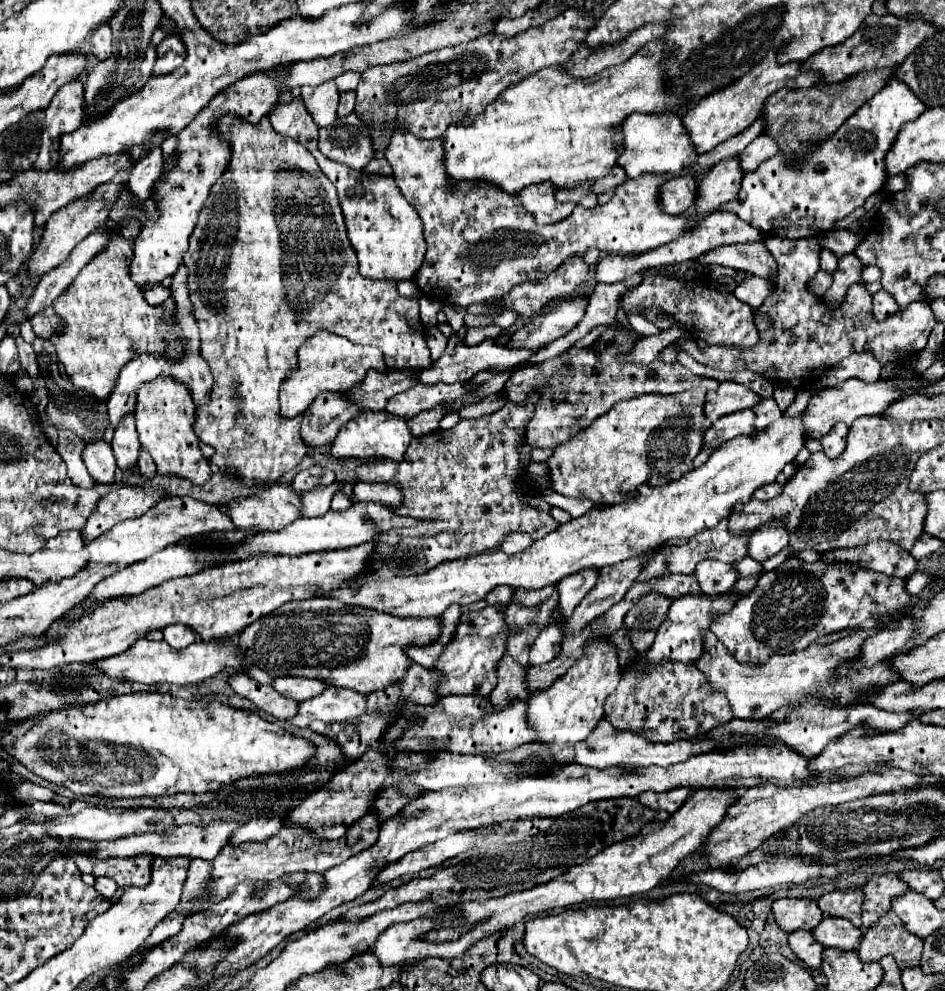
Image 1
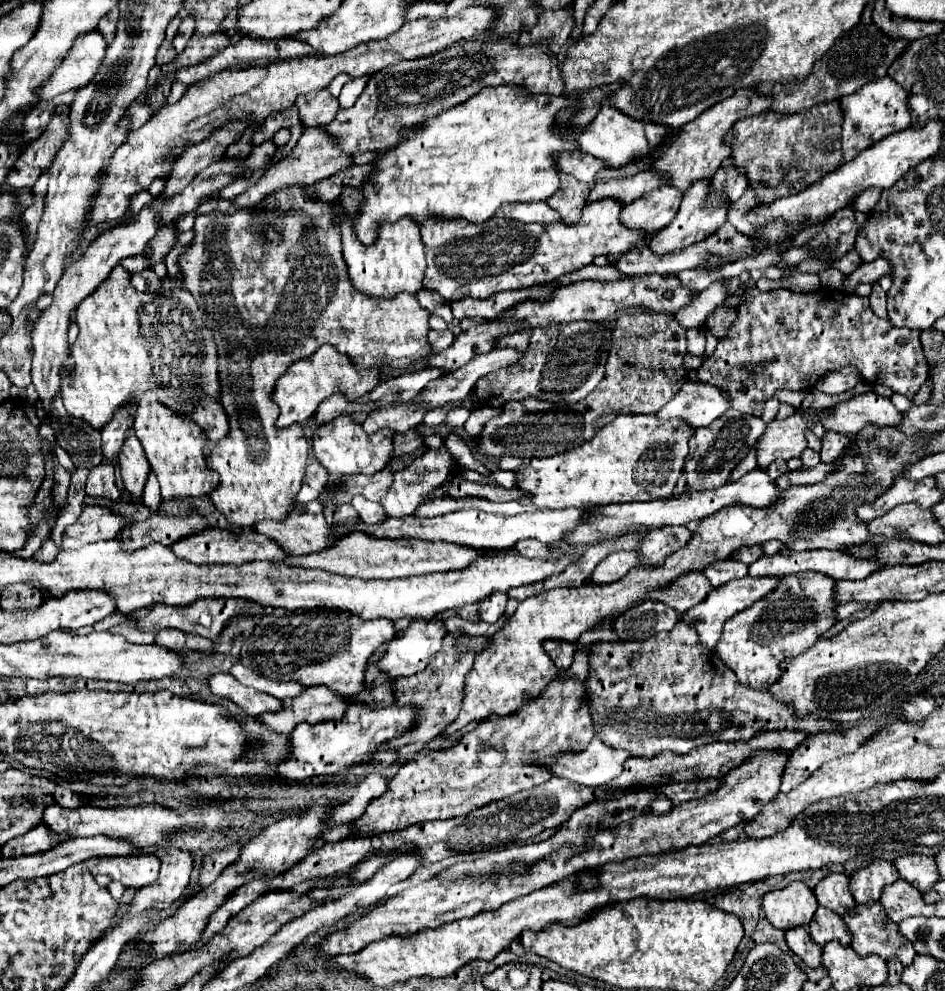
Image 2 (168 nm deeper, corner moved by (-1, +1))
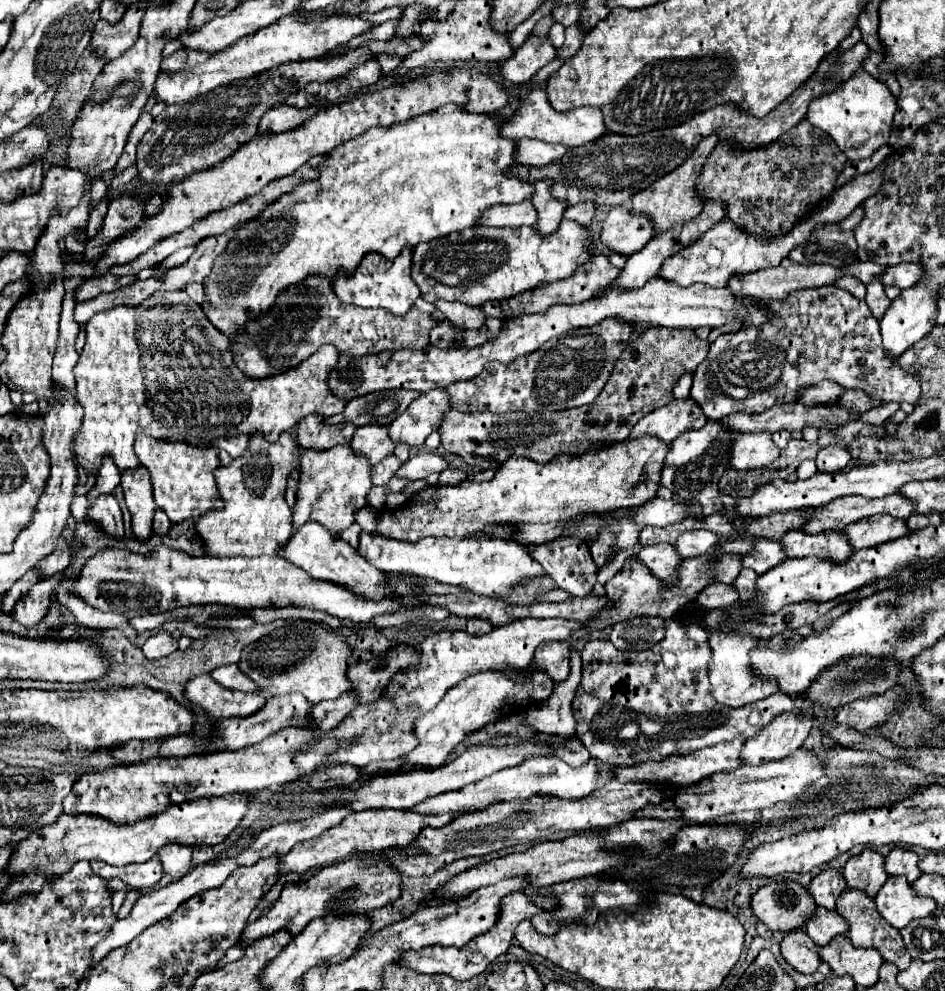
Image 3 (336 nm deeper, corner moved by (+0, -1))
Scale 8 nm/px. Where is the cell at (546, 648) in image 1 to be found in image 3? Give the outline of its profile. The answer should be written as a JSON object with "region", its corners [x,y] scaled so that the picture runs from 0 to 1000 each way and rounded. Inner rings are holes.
{"region":[[[576,648],[571,650],[571,654],[567,656],[565,664],[567,668],[584,682],[586,688],[595,688],[601,684],[603,680],[603,672],[601,672],[601,658],[603,652],[597,648]]]}

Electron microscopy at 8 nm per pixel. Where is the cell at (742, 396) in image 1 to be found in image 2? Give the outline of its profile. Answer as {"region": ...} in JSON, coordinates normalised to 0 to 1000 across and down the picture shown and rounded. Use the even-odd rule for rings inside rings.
{"region":[[[725,385],[721,394],[693,418],[699,424],[721,422],[725,428],[740,432],[750,430],[771,412],[771,400],[750,387]]]}

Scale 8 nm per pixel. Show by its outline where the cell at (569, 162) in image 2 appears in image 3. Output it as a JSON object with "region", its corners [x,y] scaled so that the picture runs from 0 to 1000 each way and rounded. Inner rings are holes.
{"region":[[[550,141],[550,149],[546,149],[546,163],[557,168],[580,168],[593,163],[599,157],[601,149],[593,145],[576,145],[571,141]]]}

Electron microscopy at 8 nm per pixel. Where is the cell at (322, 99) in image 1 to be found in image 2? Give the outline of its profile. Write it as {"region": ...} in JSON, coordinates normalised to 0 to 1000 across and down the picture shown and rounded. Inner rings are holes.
{"region":[[[333,91],[331,95],[319,95],[312,101],[316,109],[316,119],[323,127],[342,127],[350,123],[359,111],[359,101],[346,91]]]}

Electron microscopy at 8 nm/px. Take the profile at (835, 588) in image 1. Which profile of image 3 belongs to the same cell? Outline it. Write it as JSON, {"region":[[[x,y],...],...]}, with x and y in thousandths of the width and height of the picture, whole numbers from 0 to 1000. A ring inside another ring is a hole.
{"region":[[[751,638],[751,654],[753,654],[753,670],[751,670],[751,690],[753,690],[753,702],[758,702],[758,708],[775,712],[775,714],[783,714],[787,710],[798,710],[819,698],[823,698],[823,690],[821,684],[806,684],[796,676],[796,668],[794,668],[794,656],[796,654],[804,654],[804,652],[813,652],[817,656],[830,656],[832,654],[842,654],[847,648],[851,646],[849,640],[840,638],[836,644],[823,640],[819,644],[798,644],[794,640],[787,638]]]}

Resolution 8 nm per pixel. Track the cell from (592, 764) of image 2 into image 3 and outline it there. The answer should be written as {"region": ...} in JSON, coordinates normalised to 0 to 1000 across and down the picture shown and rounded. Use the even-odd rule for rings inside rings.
{"region":[[[561,765],[561,767],[552,769],[550,773],[533,775],[529,779],[525,779],[512,787],[499,789],[487,797],[459,803],[457,807],[449,807],[449,811],[442,811],[438,817],[444,821],[470,821],[470,819],[485,819],[485,817],[504,819],[504,817],[512,817],[525,809],[538,809],[538,807],[546,807],[546,805],[557,807],[559,803],[565,803],[565,801],[582,801],[582,803],[590,803],[597,807],[612,807],[631,797],[633,783],[635,783],[635,777],[631,773],[631,767],[626,767],[626,765],[622,767],[622,771],[612,773],[612,775],[605,775],[586,765]]]}

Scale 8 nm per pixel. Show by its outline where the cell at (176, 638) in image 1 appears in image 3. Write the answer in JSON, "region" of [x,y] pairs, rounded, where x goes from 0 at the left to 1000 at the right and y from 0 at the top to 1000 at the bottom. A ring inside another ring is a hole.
{"region":[[[165,638],[150,652],[150,658],[157,666],[167,666],[171,662],[186,658],[186,656],[188,656],[188,646],[182,644],[178,638]]]}

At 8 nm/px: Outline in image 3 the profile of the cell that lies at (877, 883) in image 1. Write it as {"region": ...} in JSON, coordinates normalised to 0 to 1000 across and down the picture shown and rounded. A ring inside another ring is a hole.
{"region":[[[914,856],[908,864],[902,864],[895,870],[891,884],[895,886],[899,896],[912,898],[921,906],[925,906],[927,900],[933,896],[933,892],[940,888],[935,866],[923,856]]]}

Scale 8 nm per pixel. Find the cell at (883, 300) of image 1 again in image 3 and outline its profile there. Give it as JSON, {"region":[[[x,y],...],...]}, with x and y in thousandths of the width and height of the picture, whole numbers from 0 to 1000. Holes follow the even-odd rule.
{"region":[[[921,285],[919,287],[919,295],[916,295],[916,307],[919,307],[919,311],[923,313],[923,317],[925,317],[925,321],[927,323],[931,323],[933,319],[935,319],[935,315],[938,315],[938,311],[942,309],[942,303],[940,303],[940,299],[935,297],[935,289],[931,287],[931,285]]]}

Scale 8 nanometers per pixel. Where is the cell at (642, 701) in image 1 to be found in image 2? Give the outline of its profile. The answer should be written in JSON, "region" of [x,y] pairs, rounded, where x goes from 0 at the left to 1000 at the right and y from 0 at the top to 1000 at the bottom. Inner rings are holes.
{"region":[[[716,628],[716,632],[704,640],[693,640],[691,644],[685,644],[683,648],[630,648],[625,650],[623,656],[623,682],[621,682],[621,692],[623,692],[623,708],[628,706],[628,731],[632,737],[632,743],[638,747],[638,751],[642,751],[644,755],[651,757],[661,757],[672,765],[691,765],[695,759],[708,757],[716,763],[727,761],[729,757],[742,753],[742,751],[750,751],[754,747],[761,749],[778,749],[778,747],[790,747],[797,741],[805,739],[805,737],[852,737],[852,741],[867,741],[867,739],[881,739],[886,737],[886,729],[881,729],[879,725],[865,725],[865,720],[852,720],[852,725],[843,725],[843,720],[839,720],[839,716],[835,716],[835,712],[826,712],[826,708],[822,708],[816,700],[812,700],[812,696],[795,696],[790,692],[784,692],[776,680],[776,676],[771,676],[763,664],[759,664],[757,656],[746,656],[746,652],[742,652],[740,640],[733,638],[733,632],[725,632],[725,628]]]}

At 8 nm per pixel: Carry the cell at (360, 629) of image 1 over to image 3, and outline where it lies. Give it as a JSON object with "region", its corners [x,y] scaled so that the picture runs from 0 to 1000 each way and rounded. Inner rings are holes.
{"region":[[[313,626],[260,652],[252,672],[275,690],[277,700],[284,704],[303,698],[317,698],[330,710],[337,710],[341,706],[356,706],[372,692],[366,678],[366,666],[372,664],[372,656],[372,650],[349,632],[330,626]]]}

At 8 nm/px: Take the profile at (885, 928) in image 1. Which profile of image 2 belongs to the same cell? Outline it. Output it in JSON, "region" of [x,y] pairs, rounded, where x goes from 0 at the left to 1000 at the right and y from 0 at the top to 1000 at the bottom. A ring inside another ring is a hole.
{"region":[[[932,910],[905,912],[903,918],[898,918],[898,922],[892,922],[892,930],[894,930],[896,938],[901,940],[901,957],[903,957],[909,965],[928,963],[928,965],[932,965],[934,969],[949,967],[949,969],[953,969],[956,975],[962,975],[962,973],[966,971],[968,959],[966,959],[964,951],[951,942],[949,932],[939,926]]]}

